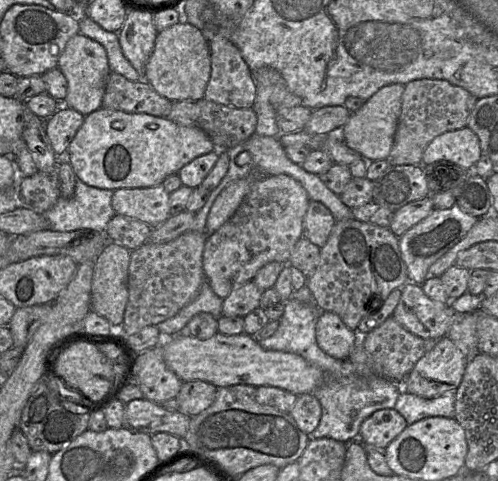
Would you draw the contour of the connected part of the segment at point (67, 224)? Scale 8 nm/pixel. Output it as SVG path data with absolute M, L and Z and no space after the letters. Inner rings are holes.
M77 178L73 197L60 196L55 205L43 213L49 229L105 232L108 222L116 214L112 207L113 193L114 190L92 187Z

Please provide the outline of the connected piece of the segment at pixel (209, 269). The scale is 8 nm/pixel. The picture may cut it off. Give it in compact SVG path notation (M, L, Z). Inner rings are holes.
M287 174L258 178L234 215L218 230L207 236L203 253L203 270L212 290L225 299L235 288L253 280L264 265L270 262L289 264L293 248L303 236L303 221L310 201L302 184Z

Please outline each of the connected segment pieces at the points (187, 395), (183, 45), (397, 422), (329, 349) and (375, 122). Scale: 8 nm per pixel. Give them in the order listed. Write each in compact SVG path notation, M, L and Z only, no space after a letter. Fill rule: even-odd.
M202 380L183 382L176 396L179 411L187 416L196 416L207 409L216 399L218 388Z
M177 23L158 32L153 53L144 70L145 79L168 100L198 101L204 98L211 74L210 47L204 33L190 23Z
M396 409L377 410L361 424L357 440L365 447L384 451L407 425L406 419Z
M321 311L315 327L318 346L328 355L346 360L360 341L360 335L350 330L333 312Z
M397 83L380 88L357 111L351 113L341 129L341 138L345 144L368 162L386 159L392 149L401 113L403 91L404 85Z

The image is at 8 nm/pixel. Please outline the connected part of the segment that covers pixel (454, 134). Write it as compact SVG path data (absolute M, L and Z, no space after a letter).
M465 126L436 136L425 148L421 165L448 161L465 170L473 170L481 154L478 136Z

